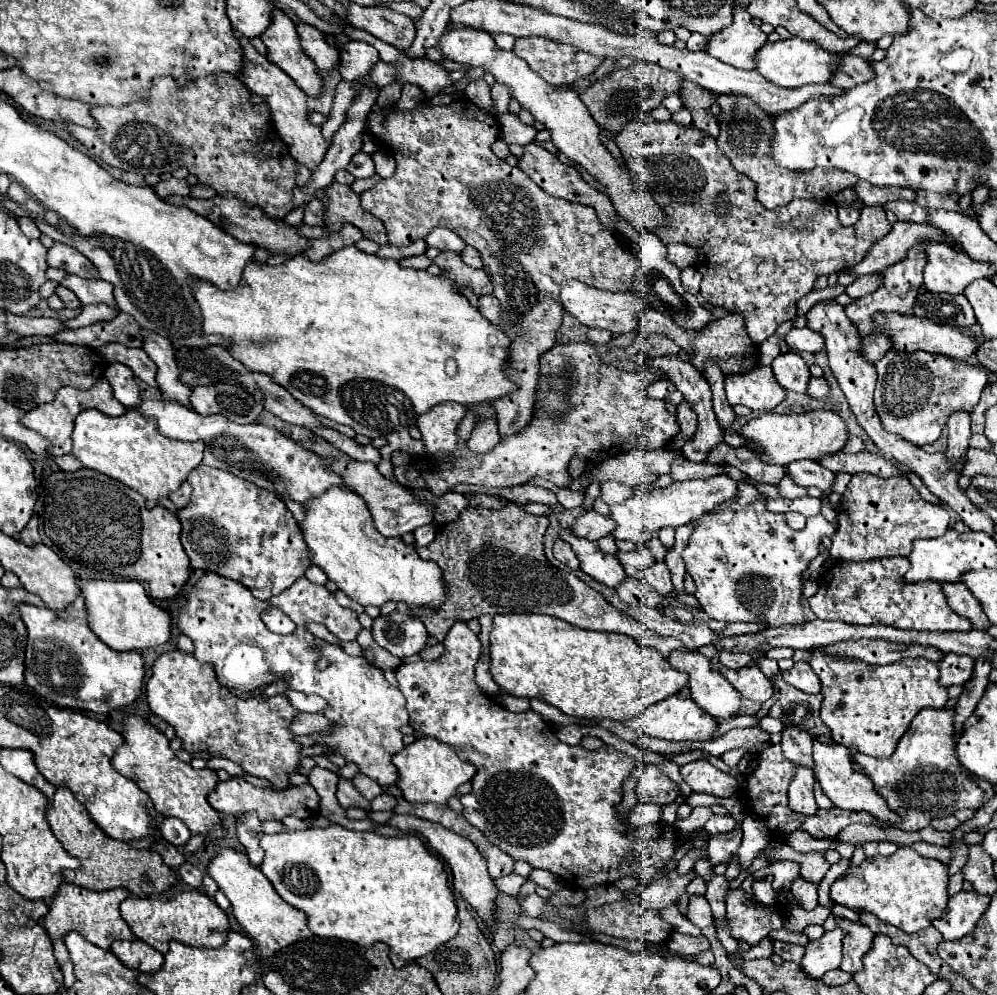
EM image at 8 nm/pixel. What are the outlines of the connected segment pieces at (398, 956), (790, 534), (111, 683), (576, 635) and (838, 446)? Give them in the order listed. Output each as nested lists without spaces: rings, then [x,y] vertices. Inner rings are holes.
[[[331,824],[327,828],[309,828],[309,830],[297,830],[297,832],[279,832],[279,834],[269,834],[261,838],[261,846],[265,850],[265,860],[261,862],[261,872],[269,878],[269,882],[273,884],[273,888],[277,890],[277,894],[291,906],[303,910],[309,918],[309,928],[313,934],[317,936],[327,936],[327,938],[339,938],[339,940],[351,940],[359,946],[371,946],[375,942],[385,942],[389,947],[389,958],[393,962],[395,968],[403,968],[405,964],[411,963],[429,952],[433,952],[437,946],[441,946],[443,942],[451,940],[457,930],[459,930],[459,918],[457,918],[457,906],[455,906],[455,898],[453,892],[447,884],[447,872],[443,868],[443,862],[433,856],[423,840],[417,834],[405,834],[405,836],[395,836],[395,838],[385,838],[381,834],[375,832],[355,832],[355,830],[347,830],[339,824]]]
[[[739,482],[739,498],[735,502],[721,504],[715,512],[703,514],[683,550],[685,566],[695,580],[695,598],[703,604],[703,610],[713,620],[723,622],[757,622],[767,626],[803,624],[805,614],[801,606],[803,572],[809,568],[811,560],[819,554],[821,538],[834,536],[837,528],[819,513],[808,518],[803,530],[793,530],[785,524],[783,514],[773,514],[765,508],[765,500],[755,500],[759,490],[751,484]]]
[[[77,596],[63,612],[19,604],[29,630],[25,648],[25,682],[59,708],[109,714],[129,706],[143,690],[143,656],[139,652],[115,652],[103,644],[87,624],[83,596]]]
[[[501,614],[493,618],[489,672],[499,688],[511,696],[539,698],[577,718],[611,718],[619,722],[641,716],[647,706],[661,702],[687,686],[687,674],[671,668],[667,658],[655,648],[641,646],[625,634],[581,630],[545,614]]]
[[[813,410],[805,414],[761,414],[759,418],[747,422],[741,428],[743,438],[747,440],[747,448],[759,452],[761,460],[767,464],[787,466],[795,460],[815,460],[819,462],[825,454],[837,454],[847,444],[849,432],[845,422],[827,410]]]

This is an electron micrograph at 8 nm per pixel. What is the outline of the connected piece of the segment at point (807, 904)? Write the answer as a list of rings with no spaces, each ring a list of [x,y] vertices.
[[[797,876],[791,884],[791,892],[795,894],[797,902],[801,908],[805,910],[813,910],[817,906],[817,884],[813,882],[807,882],[805,878]]]

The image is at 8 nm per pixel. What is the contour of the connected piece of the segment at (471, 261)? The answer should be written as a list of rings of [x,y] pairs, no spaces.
[[[467,246],[467,248],[461,252],[461,258],[463,258],[469,266],[473,266],[473,268],[483,268],[479,252],[477,252],[475,248],[471,248],[471,246]]]

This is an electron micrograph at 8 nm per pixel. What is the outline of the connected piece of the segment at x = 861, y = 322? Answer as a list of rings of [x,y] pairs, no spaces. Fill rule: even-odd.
[[[925,238],[925,240],[917,242],[915,246],[911,246],[901,262],[897,262],[897,264],[893,264],[893,266],[889,266],[889,268],[885,268],[885,270],[881,272],[881,274],[883,274],[883,282],[881,282],[881,286],[879,286],[875,292],[871,292],[871,294],[867,294],[867,296],[863,296],[863,298],[859,298],[859,300],[855,300],[855,302],[851,302],[851,304],[845,308],[847,318],[857,326],[857,330],[861,330],[861,332],[871,332],[871,316],[875,316],[875,314],[879,314],[879,312],[913,314],[915,300],[917,300],[919,290],[921,290],[921,286],[923,286],[923,268],[925,268],[925,264],[927,264],[927,260],[925,260],[925,246],[927,246],[929,242],[933,242],[933,238]]]

